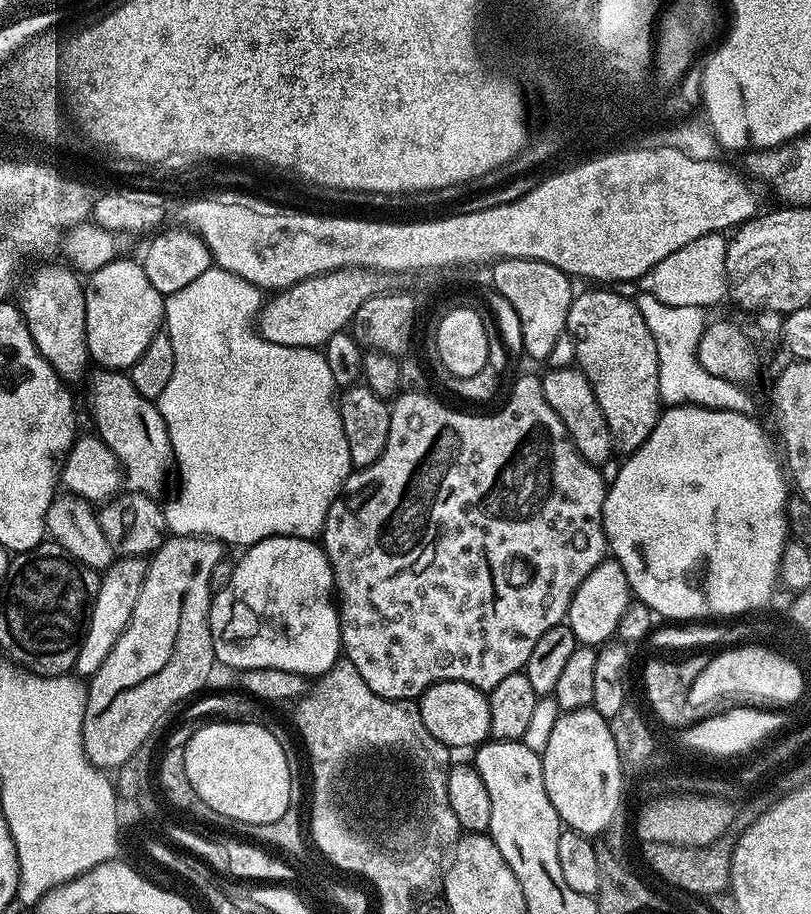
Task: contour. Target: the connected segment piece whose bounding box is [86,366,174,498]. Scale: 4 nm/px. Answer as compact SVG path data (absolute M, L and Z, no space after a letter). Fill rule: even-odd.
M96 366L87 373L87 380L88 404L92 407L92 420L96 423L95 435L99 436L100 441L120 459L129 489L142 492L145 496L159 497L160 484L167 482L168 471L171 473L174 468L168 427L159 407L142 394L138 394L131 375L127 371Z

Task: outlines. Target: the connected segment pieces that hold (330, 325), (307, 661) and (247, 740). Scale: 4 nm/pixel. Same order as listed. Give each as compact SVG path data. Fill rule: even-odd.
M344 268L337 272L323 272L321 276L306 278L294 286L277 291L272 301L270 299L259 310L258 330L265 340L278 343L280 346L294 346L295 348L319 349L334 334L345 331L355 321L358 306L366 302L374 294L372 288L373 273L358 268Z
M271 536L243 549L244 557L232 564L227 584L219 589L208 608L208 629L217 665L235 670L273 668L290 670L305 678L319 678L342 656L340 614L334 599L332 563L316 540Z
M208 722L203 726L197 727L194 733L184 745L184 757L186 758L186 778L190 778L190 786L194 786L196 791L196 799L205 809L217 812L217 817L226 818L230 820L237 820L238 822L246 822L247 824L260 824L275 822L278 818L285 814L288 807L294 804L292 798L292 768L288 765L288 756L284 753L285 745L280 743L277 738L270 732L267 726L263 723L252 724L253 722Z

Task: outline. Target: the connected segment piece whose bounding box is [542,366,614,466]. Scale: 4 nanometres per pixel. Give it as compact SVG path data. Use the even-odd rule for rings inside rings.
M576 366L570 368L549 367L547 371L548 373L543 373L542 376L542 394L546 394L546 402L550 406L550 410L554 410L554 414L558 414L562 426L566 426L568 437L574 442L578 454L582 454L582 458L586 458L586 462L604 466L604 463L611 456L614 456L612 435L610 434L610 426L606 426L606 414L602 414L602 406L598 404L598 398L590 382L584 377L579 367Z

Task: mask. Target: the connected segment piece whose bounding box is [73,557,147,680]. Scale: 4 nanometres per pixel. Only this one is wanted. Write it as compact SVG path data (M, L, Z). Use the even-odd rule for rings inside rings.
M121 557L113 561L111 567L105 569L101 575L98 596L91 608L88 625L81 636L78 654L75 656L73 673L77 677L84 680L92 677L110 654L114 642L124 632L133 613L134 604L137 602L138 590L144 581L146 568L147 561L141 557Z

